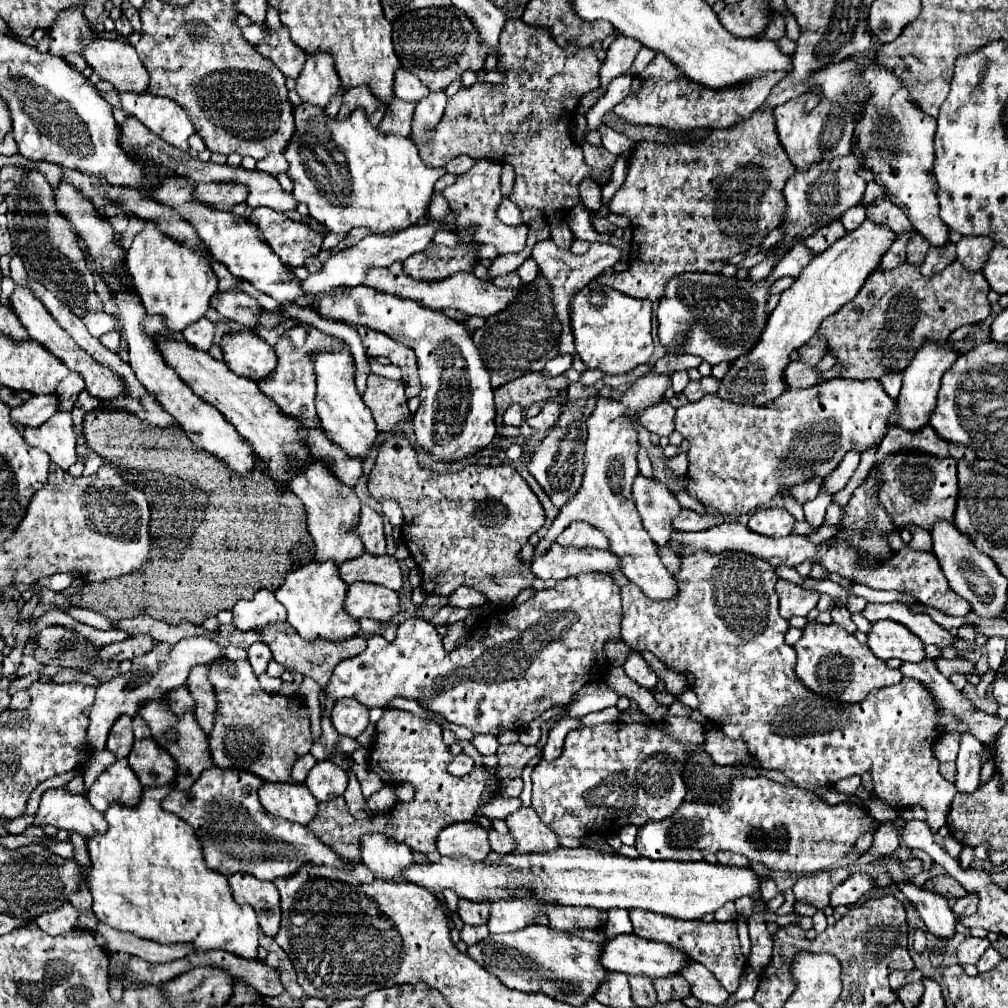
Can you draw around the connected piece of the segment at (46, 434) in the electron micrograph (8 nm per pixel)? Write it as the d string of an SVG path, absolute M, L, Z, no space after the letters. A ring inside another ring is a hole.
M69 412L55 414L55 418L47 420L43 426L23 428L23 438L27 444L45 450L51 462L63 470L69 470L69 466L77 462L77 452L75 452L77 436L73 432L73 422Z

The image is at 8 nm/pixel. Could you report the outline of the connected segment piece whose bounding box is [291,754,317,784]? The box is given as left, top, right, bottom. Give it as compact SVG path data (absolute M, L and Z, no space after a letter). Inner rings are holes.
M305 754L305 756L301 756L297 762L295 762L295 766L293 766L293 770L291 770L291 776L295 778L295 782L305 782L305 778L307 778L307 774L309 774L309 770L315 766L315 758L311 756L311 754Z

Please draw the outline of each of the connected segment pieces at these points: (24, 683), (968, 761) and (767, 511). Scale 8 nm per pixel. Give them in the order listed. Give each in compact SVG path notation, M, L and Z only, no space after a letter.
M31 672L31 674L16 678L10 684L9 694L13 695L15 692L27 688L35 680L39 680L39 672Z
M965 732L961 736L961 750L957 756L957 780L955 780L959 792L973 792L979 788L983 752L985 752L983 742L979 742L973 734Z
M759 508L749 518L749 528L765 536L787 536L793 532L795 518L785 508Z

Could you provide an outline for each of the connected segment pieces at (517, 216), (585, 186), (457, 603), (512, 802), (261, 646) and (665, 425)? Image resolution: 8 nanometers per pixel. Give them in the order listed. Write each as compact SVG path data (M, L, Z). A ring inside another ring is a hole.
M503 198L503 202L499 204L499 220L503 224L509 224L509 226L519 226L523 224L523 216L521 212L517 212L517 206L509 200L509 198Z
M585 178L581 184L579 184L579 192L581 192L581 200L583 204L591 210L591 212L597 212L601 208L601 186L591 180L591 178Z
M457 588L453 594L449 594L447 600L449 600L447 606L455 606L455 608L477 608L487 602L483 594L471 588Z
M497 796L487 806L483 806L477 814L483 814L487 818L505 818L509 812L515 812L519 806L521 806L521 800L519 798Z
M255 642L251 644L251 648L247 650L247 660L251 662L253 666L253 672L259 676L261 672L267 670L267 664L271 660L271 650L265 642Z
M663 400L655 406L645 408L643 414L639 414L639 424L659 436L669 436L673 432L673 416L675 408Z

